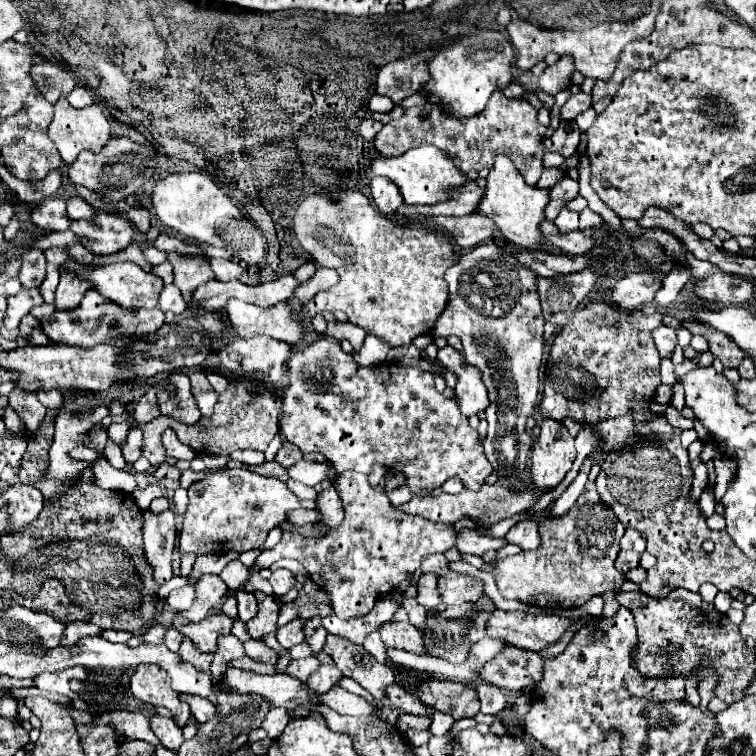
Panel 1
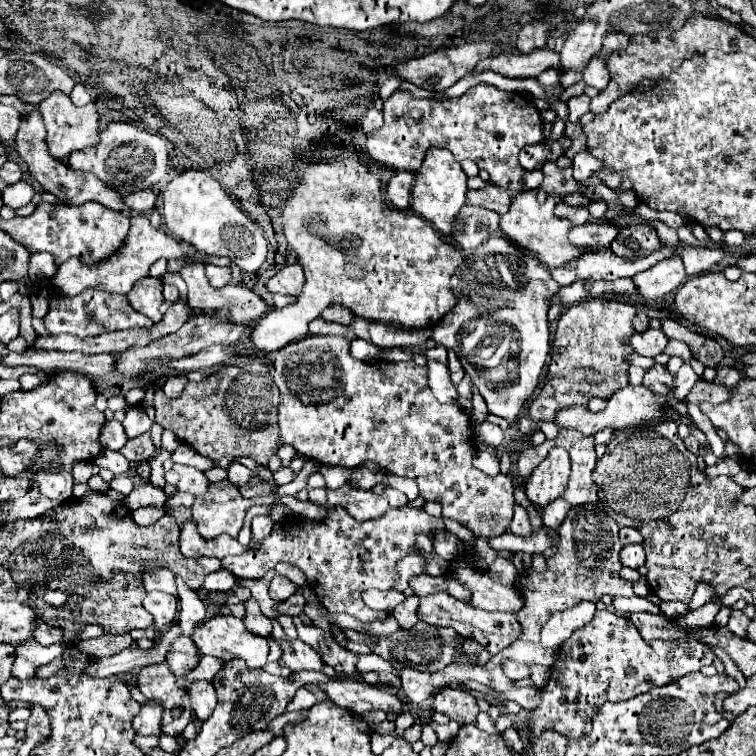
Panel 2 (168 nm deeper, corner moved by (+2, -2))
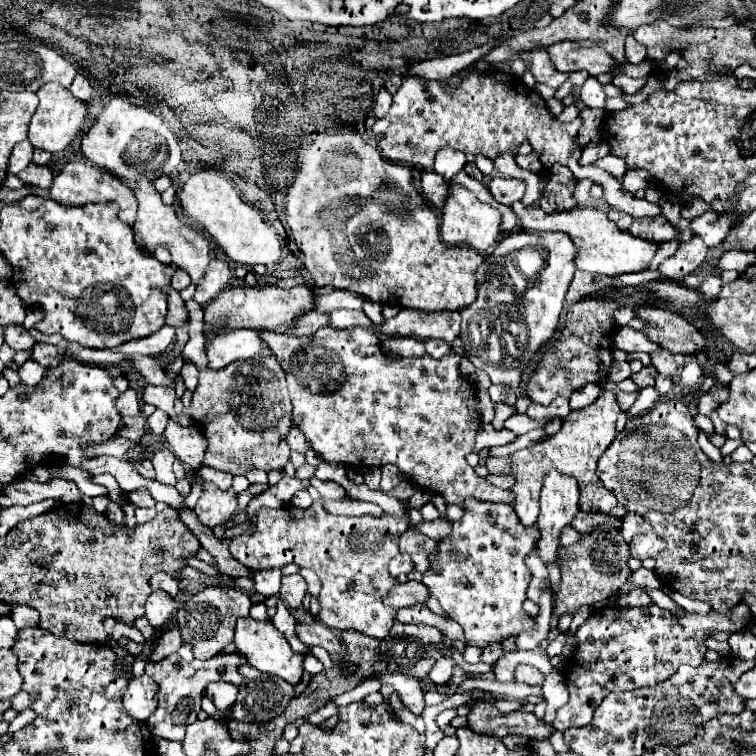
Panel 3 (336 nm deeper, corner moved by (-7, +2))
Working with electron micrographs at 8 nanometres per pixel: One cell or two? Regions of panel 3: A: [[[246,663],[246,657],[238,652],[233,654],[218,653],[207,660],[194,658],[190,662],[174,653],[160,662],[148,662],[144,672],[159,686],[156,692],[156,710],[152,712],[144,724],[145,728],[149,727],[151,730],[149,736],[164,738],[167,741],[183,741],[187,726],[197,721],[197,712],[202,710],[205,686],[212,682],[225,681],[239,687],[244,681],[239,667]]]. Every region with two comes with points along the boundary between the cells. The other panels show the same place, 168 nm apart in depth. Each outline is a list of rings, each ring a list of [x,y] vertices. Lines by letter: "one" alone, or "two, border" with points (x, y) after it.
A: one

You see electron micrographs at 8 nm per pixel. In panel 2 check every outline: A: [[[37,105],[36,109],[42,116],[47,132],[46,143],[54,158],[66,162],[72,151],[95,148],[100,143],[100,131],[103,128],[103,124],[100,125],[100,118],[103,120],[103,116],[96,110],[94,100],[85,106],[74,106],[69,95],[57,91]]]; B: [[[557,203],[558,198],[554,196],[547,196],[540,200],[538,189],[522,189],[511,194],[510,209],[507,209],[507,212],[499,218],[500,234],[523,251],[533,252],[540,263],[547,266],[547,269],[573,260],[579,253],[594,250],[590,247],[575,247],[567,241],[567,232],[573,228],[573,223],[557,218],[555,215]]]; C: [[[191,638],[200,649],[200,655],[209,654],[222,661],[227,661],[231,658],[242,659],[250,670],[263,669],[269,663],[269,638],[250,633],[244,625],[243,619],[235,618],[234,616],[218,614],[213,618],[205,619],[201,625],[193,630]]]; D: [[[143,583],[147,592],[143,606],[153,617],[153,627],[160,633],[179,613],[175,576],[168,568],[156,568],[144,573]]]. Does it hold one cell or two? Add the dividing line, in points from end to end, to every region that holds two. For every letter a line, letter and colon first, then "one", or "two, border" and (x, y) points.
A: one
B: one
C: one
D: two, border (147, 592), (160, 590), (176, 595)

